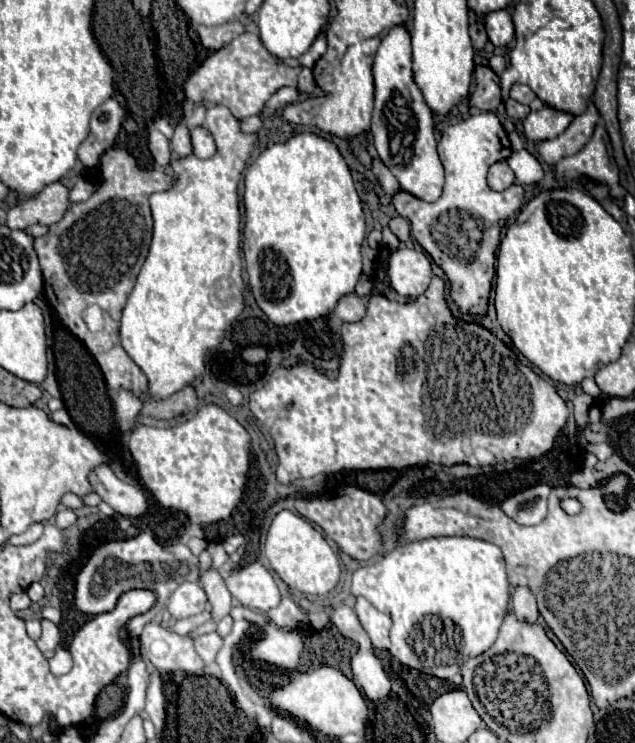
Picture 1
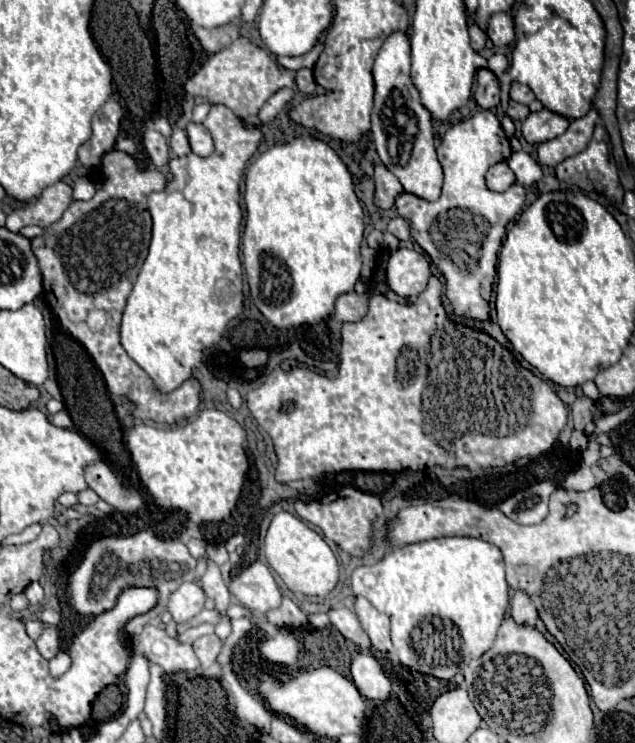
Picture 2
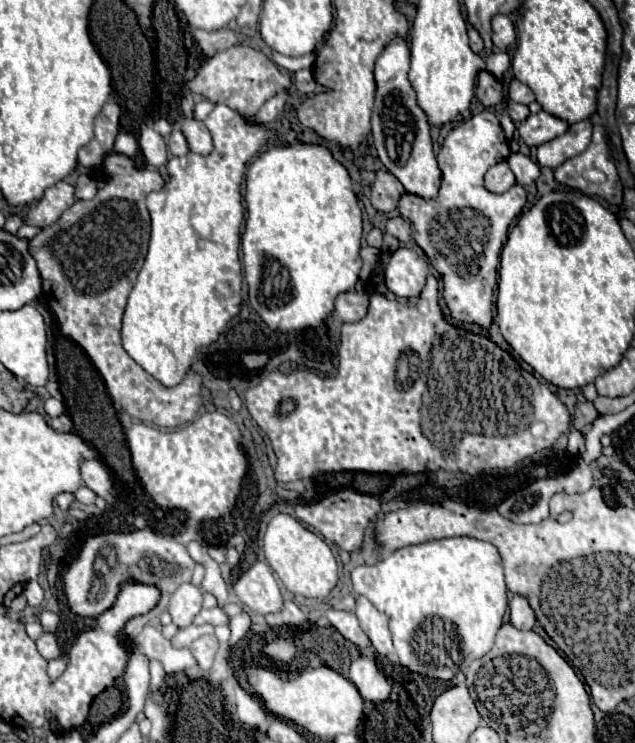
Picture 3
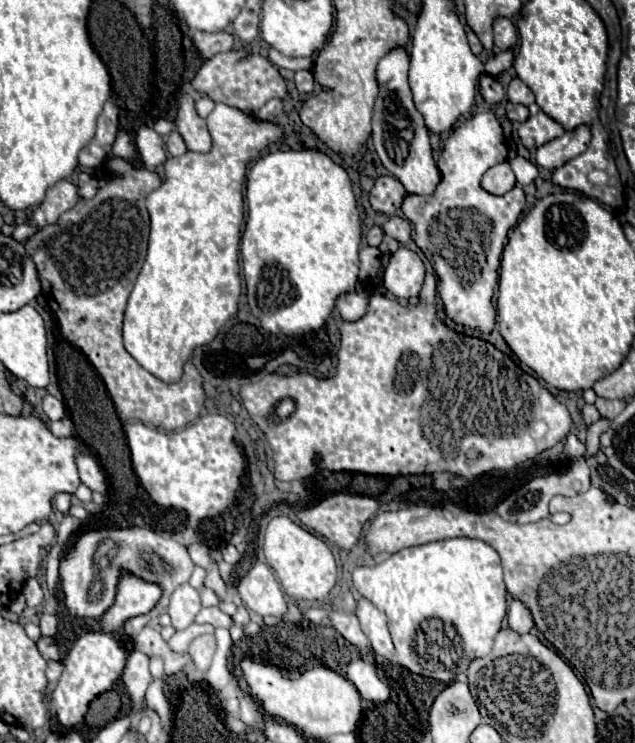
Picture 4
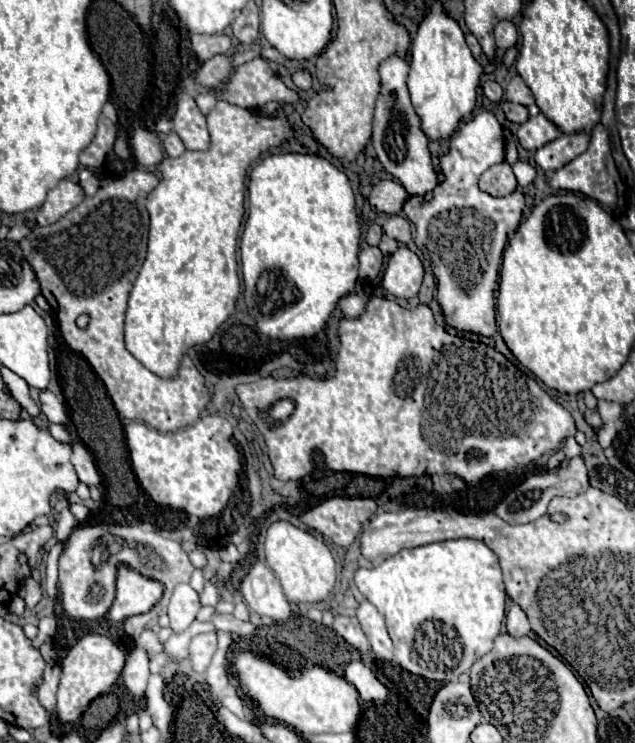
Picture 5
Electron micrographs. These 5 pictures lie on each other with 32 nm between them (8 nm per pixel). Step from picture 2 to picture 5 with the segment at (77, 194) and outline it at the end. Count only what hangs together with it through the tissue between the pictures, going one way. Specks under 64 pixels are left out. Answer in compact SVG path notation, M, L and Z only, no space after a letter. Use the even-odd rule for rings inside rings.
M82 168L80 174L78 174L78 178L80 178L80 186L84 188L84 192L86 192L88 196L92 196L92 194L98 190L98 186L100 186L98 176L96 176L92 170L88 170L88 168Z

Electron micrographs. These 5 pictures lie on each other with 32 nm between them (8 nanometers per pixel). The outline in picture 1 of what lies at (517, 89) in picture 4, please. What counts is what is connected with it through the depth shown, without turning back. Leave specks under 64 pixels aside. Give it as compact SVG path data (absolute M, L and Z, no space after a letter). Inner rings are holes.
M512 84L512 88L510 88L510 98L518 100L520 104L530 104L536 96L534 96L534 92L532 92L528 86L524 86L524 84Z

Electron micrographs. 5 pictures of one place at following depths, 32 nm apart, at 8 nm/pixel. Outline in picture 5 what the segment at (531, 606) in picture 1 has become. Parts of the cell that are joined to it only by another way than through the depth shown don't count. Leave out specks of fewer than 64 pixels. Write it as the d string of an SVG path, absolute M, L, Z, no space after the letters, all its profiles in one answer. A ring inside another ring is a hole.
M510 604L510 608L508 608L508 614L506 614L506 632L512 638L522 638L522 636L530 634L528 618L524 616L522 608L516 608L516 604Z

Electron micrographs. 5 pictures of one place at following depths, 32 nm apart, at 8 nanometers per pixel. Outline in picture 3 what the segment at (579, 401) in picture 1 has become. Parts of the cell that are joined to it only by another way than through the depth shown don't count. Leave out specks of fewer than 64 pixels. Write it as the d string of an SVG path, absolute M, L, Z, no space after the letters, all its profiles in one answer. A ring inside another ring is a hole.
M584 400L584 402L580 402L580 404L576 406L576 420L574 420L574 426L576 426L578 430L582 430L584 426L592 424L598 416L600 416L600 414L594 410L594 406Z

